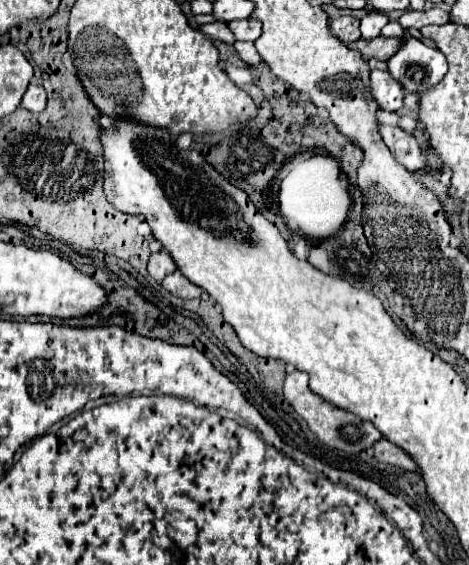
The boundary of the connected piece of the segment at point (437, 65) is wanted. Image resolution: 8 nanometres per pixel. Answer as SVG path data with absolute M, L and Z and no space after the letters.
M407 37L403 47L387 63L393 77L401 81L409 93L421 93L433 87L447 73L445 55L413 37Z

